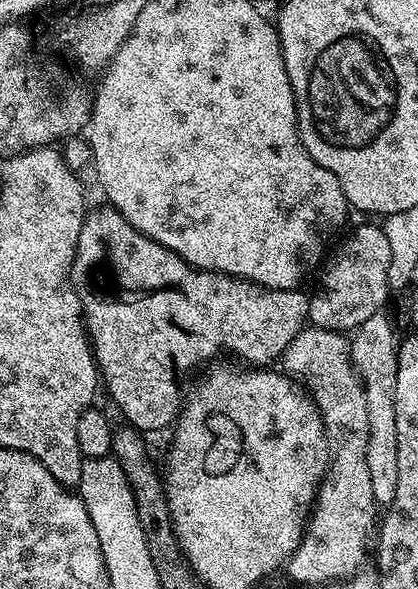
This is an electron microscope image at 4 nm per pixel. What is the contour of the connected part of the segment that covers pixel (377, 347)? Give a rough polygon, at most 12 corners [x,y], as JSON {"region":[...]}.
{"region":[[379,310],[349,337],[368,402],[378,506],[396,498],[400,335]]}

